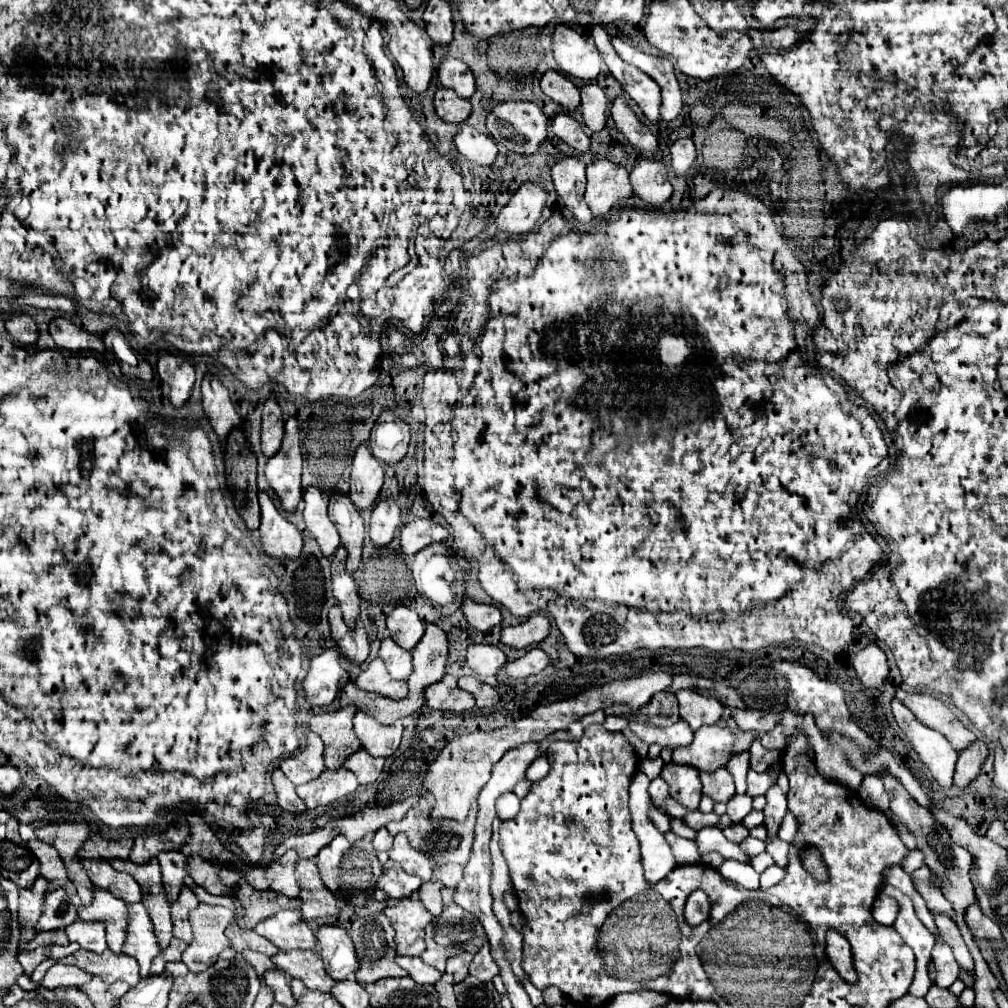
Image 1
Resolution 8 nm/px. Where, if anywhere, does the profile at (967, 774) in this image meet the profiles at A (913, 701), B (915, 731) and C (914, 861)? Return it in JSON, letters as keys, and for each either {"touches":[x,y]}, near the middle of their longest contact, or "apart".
{"A":{"touches":[967,747]},"B":{"touches":[954,768]},"C":"apart"}

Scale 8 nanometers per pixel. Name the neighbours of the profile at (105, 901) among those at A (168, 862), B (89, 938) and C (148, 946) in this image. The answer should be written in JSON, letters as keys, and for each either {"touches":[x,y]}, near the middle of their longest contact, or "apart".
{"A":"apart","B":{"touches":[102,924]},"C":{"touches":[125,928]}}

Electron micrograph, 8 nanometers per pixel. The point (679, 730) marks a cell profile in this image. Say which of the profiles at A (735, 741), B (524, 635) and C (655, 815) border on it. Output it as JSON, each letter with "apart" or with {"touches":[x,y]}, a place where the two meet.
{"A":{"touches":[686,745]},"B":"apart","C":"apart"}

